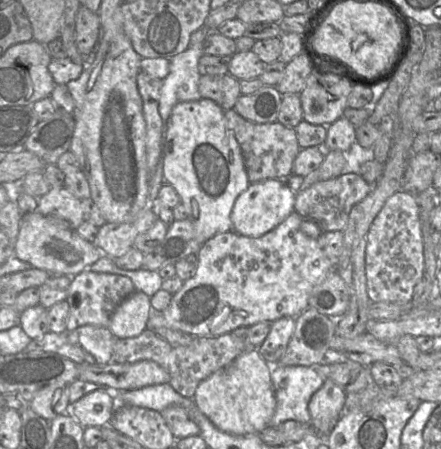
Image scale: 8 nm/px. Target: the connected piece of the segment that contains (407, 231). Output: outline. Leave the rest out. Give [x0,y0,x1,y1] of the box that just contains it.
[366,190,424,304]

